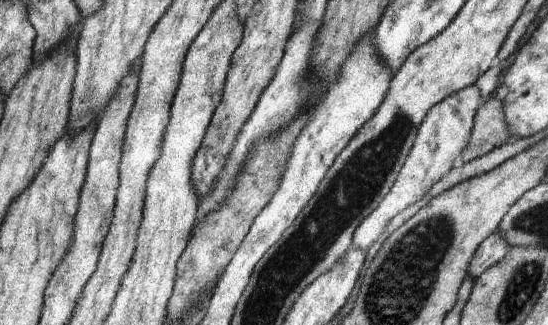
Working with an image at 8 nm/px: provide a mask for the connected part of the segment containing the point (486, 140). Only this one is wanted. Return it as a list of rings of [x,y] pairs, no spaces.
[[[495,97],[481,102],[475,111],[469,141],[455,161],[455,166],[469,163],[492,149],[514,141],[505,127],[501,105]]]

